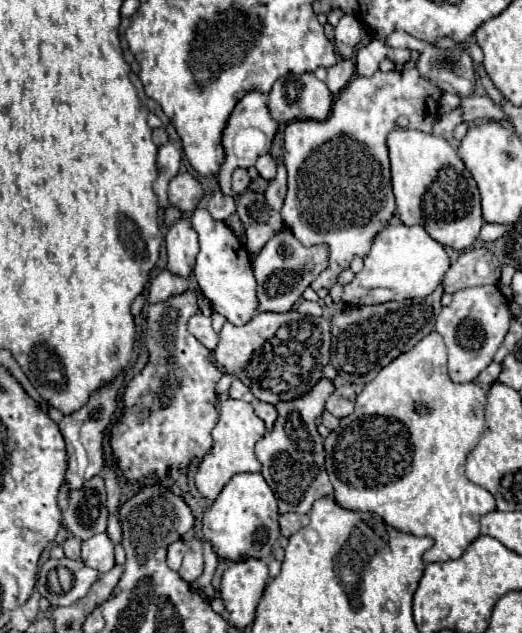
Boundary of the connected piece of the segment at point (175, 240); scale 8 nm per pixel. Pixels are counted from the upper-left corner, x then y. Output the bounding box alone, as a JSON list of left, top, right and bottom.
[165,218,199,278]

